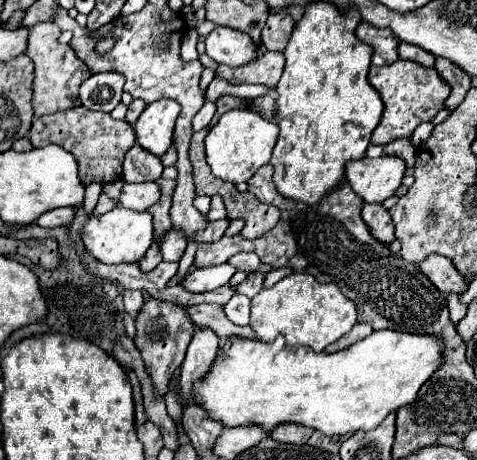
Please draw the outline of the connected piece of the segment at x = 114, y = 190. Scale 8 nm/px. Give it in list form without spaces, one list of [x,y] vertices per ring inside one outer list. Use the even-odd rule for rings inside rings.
[[[123,179],[113,181],[113,183],[103,183],[103,193],[109,195],[115,203],[119,203],[119,195],[121,195],[121,187],[123,187],[123,185],[125,185]]]

